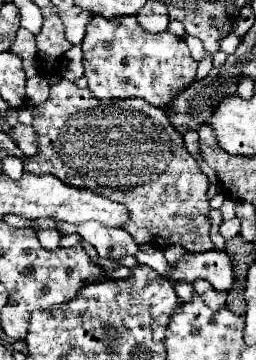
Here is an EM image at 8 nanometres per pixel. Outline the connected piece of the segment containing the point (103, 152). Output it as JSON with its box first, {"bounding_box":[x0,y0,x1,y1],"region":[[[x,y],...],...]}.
{"bounding_box":[28,78,214,252],"region":[[[64,78],[58,84],[50,86],[48,100],[33,109],[32,126],[40,140],[40,152],[34,158],[28,158],[28,172],[54,174],[68,186],[88,188],[124,204],[130,214],[130,220],[128,224],[124,224],[124,230],[134,238],[136,244],[154,244],[158,248],[180,244],[188,252],[206,252],[214,248],[206,214],[210,212],[206,196],[210,186],[208,176],[188,154],[182,134],[172,128],[164,110],[150,106],[140,98],[98,100],[88,92],[88,88],[82,90],[74,82],[68,82]]]}

